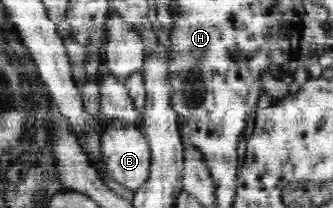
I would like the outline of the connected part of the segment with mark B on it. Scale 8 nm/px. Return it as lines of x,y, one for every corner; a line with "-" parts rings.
136,127
110,128
100,137
100,152
107,174
135,191
150,178
151,147

